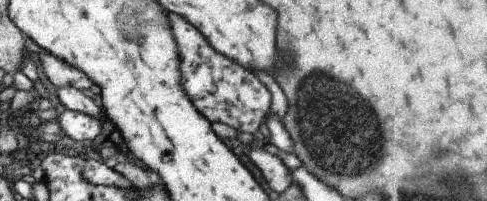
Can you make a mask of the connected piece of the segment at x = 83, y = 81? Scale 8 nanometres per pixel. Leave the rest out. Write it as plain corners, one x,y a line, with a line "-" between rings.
40,49
38,52
38,59
44,75
56,87
70,86
78,91
86,91
92,87
92,81
78,69
74,69
71,65
60,61
46,51

